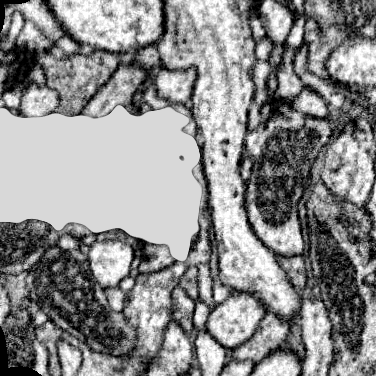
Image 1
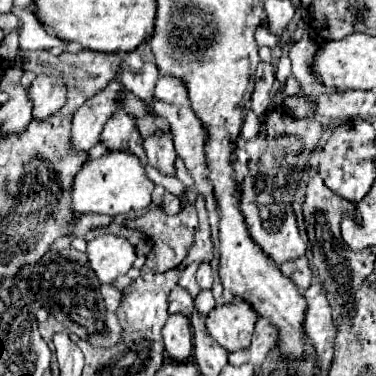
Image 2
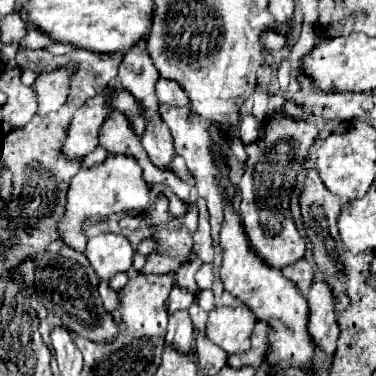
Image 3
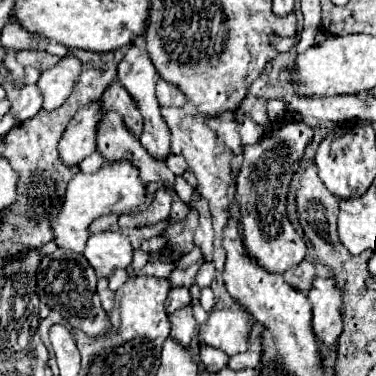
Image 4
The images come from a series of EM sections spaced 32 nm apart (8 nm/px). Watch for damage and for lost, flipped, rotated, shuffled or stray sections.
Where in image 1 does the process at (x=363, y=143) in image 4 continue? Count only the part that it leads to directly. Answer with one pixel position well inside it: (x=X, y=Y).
(x=349, y=172)

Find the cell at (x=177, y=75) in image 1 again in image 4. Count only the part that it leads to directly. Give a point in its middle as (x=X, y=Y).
(x=169, y=96)

